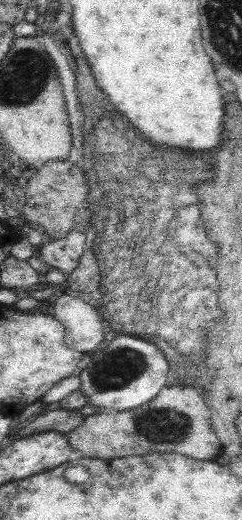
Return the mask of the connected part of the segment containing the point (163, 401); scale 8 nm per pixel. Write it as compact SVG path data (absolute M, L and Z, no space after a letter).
M180 384L164 386L156 397L140 407L122 411L104 410L87 416L79 428L67 433L67 438L78 456L92 459L174 452L192 459L216 461L223 451L219 436L211 426L211 411L200 392Z

